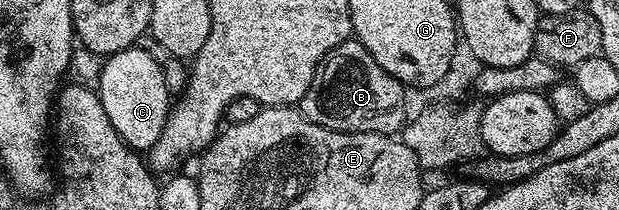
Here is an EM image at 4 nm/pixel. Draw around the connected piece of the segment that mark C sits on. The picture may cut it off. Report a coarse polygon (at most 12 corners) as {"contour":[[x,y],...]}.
{"contour":[[106,55],[97,93],[124,144],[149,152],[173,105],[160,59]]}

